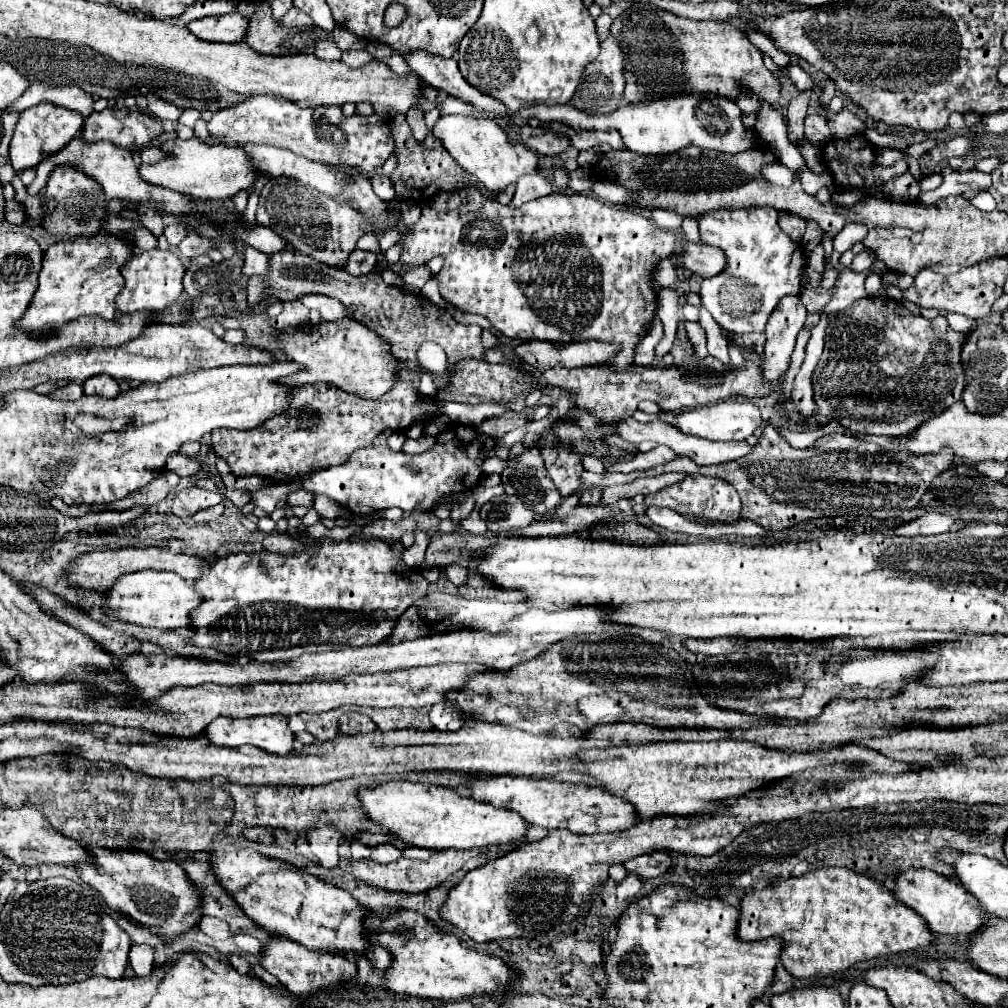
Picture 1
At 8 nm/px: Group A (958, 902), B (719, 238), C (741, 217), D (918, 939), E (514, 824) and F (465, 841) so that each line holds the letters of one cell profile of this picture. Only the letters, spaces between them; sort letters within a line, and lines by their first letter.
A
B C
D
E F

